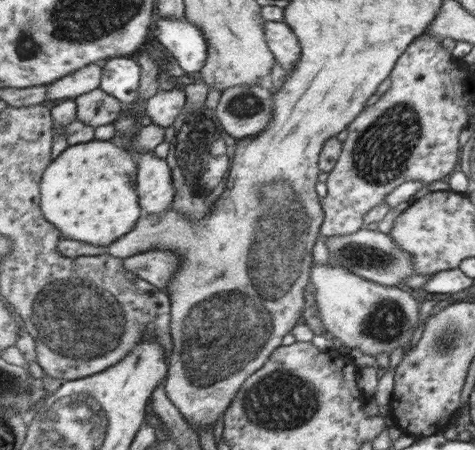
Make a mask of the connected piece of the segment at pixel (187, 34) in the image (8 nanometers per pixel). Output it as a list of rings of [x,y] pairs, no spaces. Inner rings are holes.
[[[169,17],[156,18],[156,39],[163,45],[172,57],[178,63],[178,67],[184,71],[185,74],[197,74],[205,63],[208,55],[208,42],[204,38],[204,34],[200,28],[194,23],[190,23],[188,19],[170,19]]]

